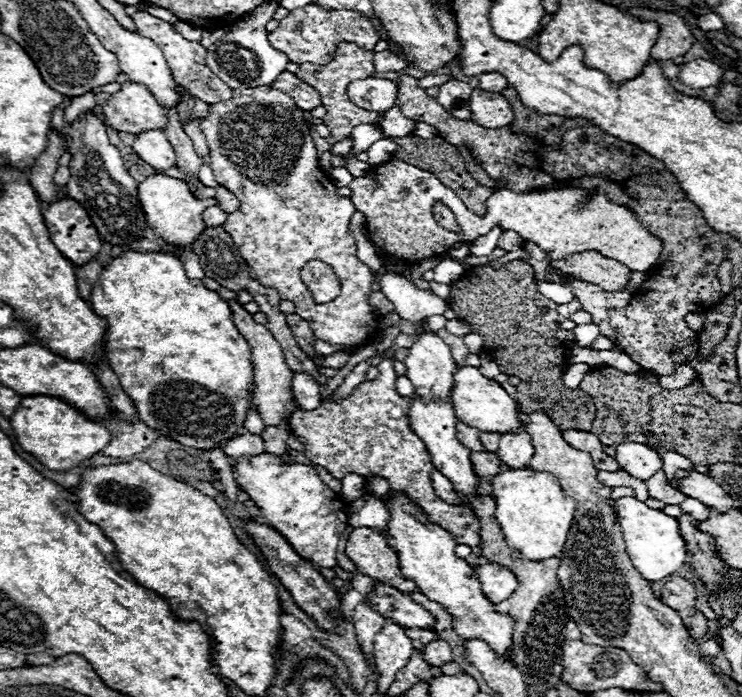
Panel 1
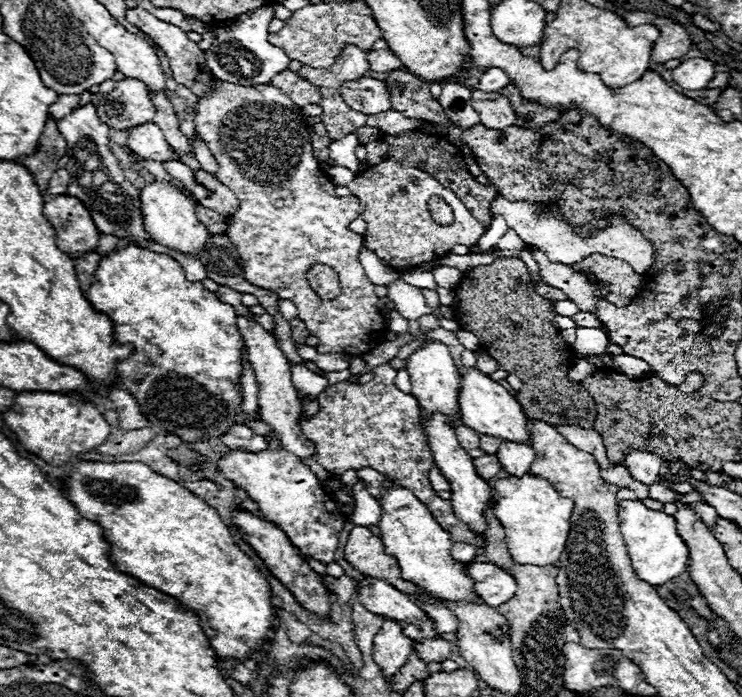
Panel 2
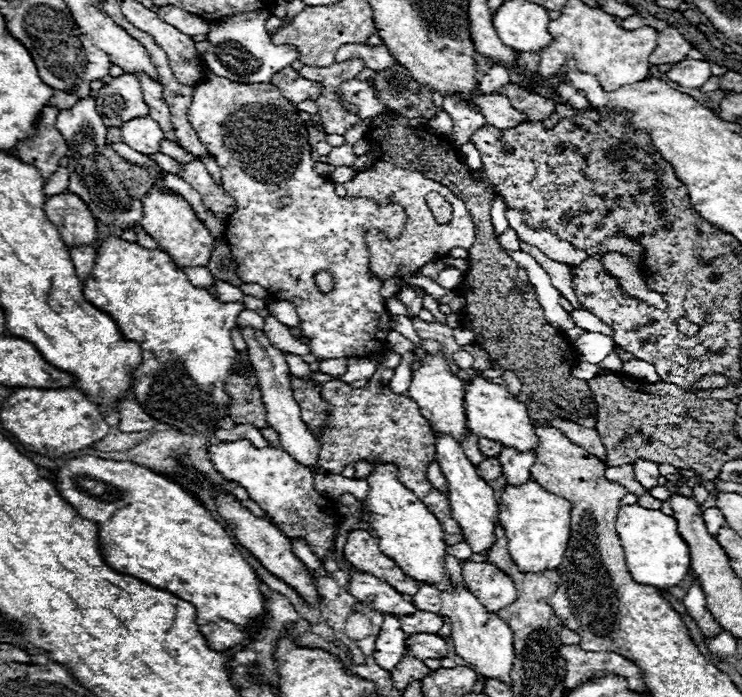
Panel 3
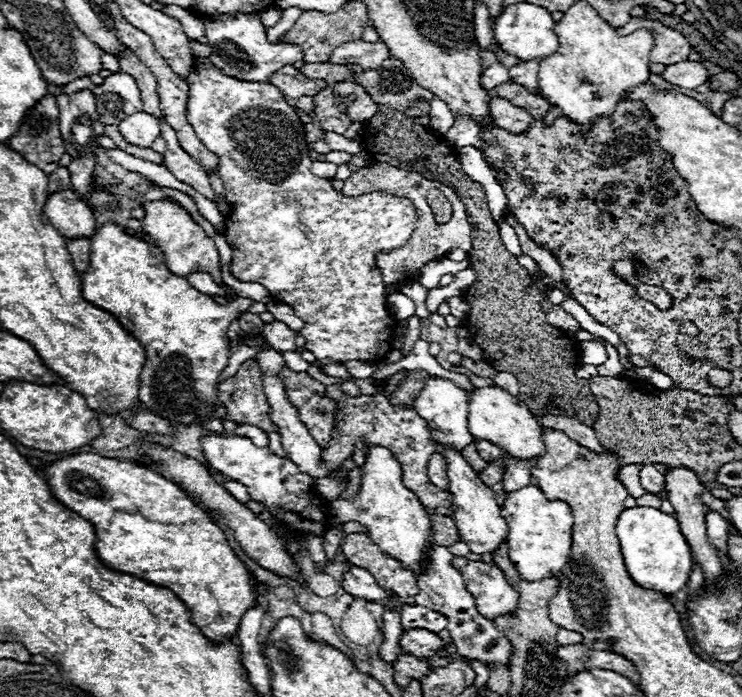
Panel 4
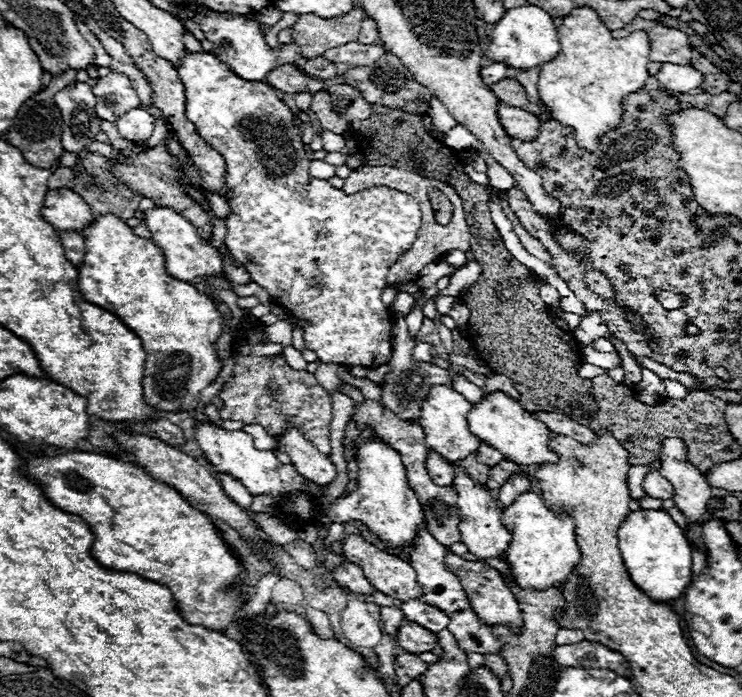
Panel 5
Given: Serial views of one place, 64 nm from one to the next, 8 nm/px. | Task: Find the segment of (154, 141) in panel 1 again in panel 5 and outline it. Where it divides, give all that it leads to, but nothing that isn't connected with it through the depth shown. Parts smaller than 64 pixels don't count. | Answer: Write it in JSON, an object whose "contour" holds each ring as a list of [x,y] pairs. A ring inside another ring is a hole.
{"contour":[[[136,108],[136,110],[130,110],[124,116],[120,116],[116,120],[116,128],[126,140],[144,144],[154,132],[154,116],[142,108]]]}

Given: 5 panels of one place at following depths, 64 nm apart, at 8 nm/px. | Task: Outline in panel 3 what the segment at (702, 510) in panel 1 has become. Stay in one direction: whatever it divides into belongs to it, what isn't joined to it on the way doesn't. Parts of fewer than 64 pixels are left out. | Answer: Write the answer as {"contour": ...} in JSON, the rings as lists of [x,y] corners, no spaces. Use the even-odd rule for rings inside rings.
{"contour":[[[708,508],[708,510],[704,510],[704,512],[702,512],[702,518],[706,520],[706,528],[708,528],[708,532],[710,532],[712,536],[716,536],[716,534],[718,534],[718,528],[726,522],[724,516],[722,516],[722,512],[720,512],[718,508]]]}

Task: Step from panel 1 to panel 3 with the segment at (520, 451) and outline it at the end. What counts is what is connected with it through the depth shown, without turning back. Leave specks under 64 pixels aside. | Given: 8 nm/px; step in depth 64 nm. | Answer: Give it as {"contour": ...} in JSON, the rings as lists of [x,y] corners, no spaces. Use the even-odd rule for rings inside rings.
{"contour":[[[502,448],[498,454],[498,460],[504,468],[504,476],[508,484],[522,484],[526,478],[530,478],[530,466],[536,460],[534,452],[518,452],[514,448]]]}

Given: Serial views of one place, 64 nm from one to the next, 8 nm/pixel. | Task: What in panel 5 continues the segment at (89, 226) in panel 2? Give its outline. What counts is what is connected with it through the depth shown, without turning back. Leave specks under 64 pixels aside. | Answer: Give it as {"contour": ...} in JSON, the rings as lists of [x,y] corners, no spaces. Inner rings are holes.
{"contour":[[[68,188],[48,190],[42,204],[42,218],[58,232],[82,232],[94,220],[90,206]]]}

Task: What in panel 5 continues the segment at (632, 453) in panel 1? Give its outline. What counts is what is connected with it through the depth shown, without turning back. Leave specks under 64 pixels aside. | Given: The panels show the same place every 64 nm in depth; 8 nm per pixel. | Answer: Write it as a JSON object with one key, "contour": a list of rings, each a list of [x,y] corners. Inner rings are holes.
{"contour":[[[650,470],[642,482],[642,488],[646,490],[648,496],[652,498],[660,498],[660,500],[668,500],[672,498],[672,486],[668,484],[668,480],[664,476],[658,474],[658,470]]]}

